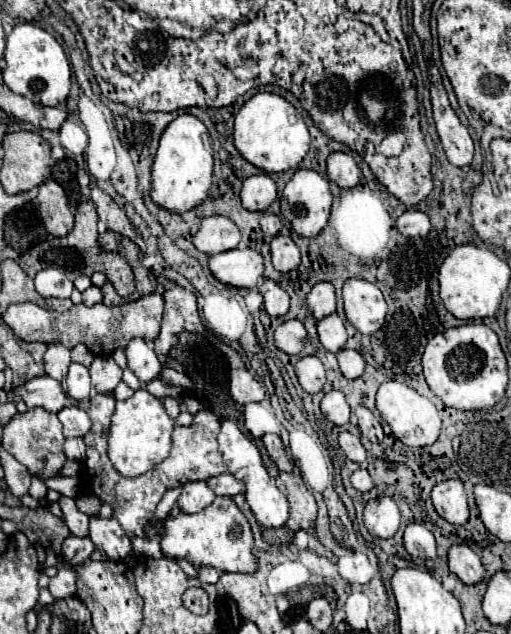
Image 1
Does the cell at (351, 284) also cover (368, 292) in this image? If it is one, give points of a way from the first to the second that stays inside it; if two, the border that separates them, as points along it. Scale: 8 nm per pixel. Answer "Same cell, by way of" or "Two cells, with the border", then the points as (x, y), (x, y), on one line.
Same cell, by way of (360, 289)

